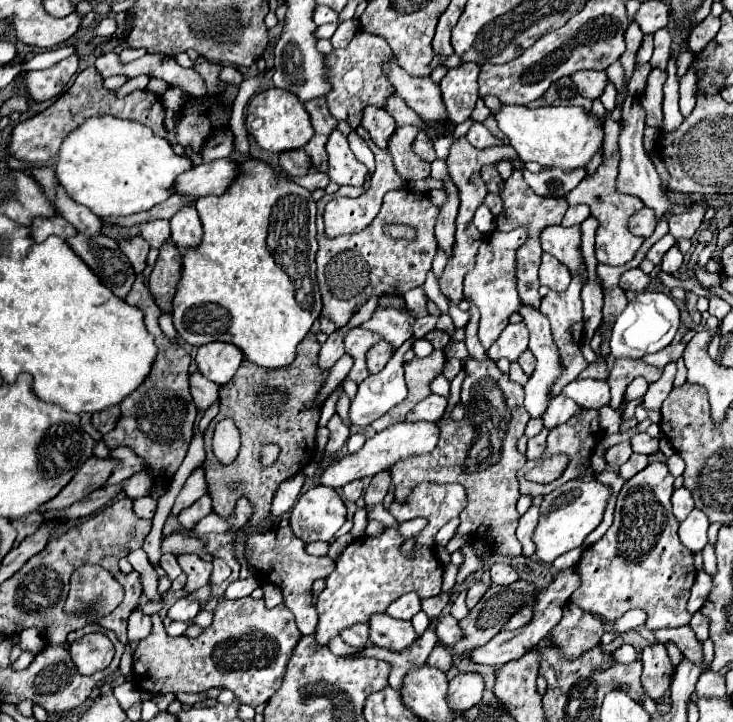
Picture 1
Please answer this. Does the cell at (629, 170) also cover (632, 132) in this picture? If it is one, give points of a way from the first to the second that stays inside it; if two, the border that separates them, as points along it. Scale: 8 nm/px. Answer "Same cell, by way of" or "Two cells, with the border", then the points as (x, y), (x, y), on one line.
Same cell, by way of (629, 154)

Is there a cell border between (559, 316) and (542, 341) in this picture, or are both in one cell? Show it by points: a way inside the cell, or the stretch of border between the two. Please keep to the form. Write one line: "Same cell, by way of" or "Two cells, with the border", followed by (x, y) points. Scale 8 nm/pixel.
Two cells, with the border (539, 310), (550, 322), (554, 343), (558, 346), (562, 365), (564, 366), (564, 374), (561, 376), (561, 380), (557, 382), (556, 387)

